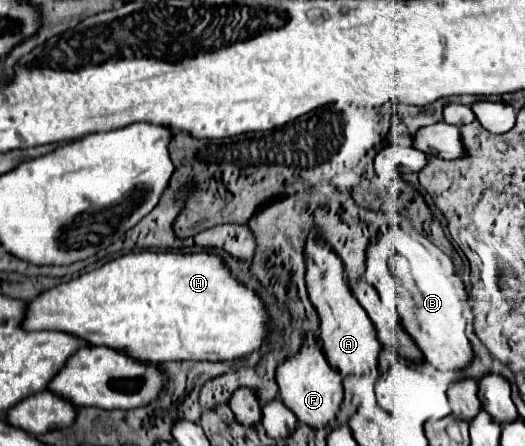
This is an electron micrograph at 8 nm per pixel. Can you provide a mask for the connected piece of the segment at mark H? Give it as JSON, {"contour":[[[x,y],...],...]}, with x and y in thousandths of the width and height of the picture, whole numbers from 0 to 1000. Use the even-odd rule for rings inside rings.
{"contour":[[[261,565],[234,570],[185,605],[173,605],[135,632],[101,641],[55,673],[40,731],[44,740],[63,744],[116,740],[170,767],[170,776],[204,776],[276,816],[310,816],[326,807],[425,812],[459,803],[497,776],[505,762],[509,704],[497,668],[455,637],[432,596],[421,592],[421,578],[406,570]]]}

